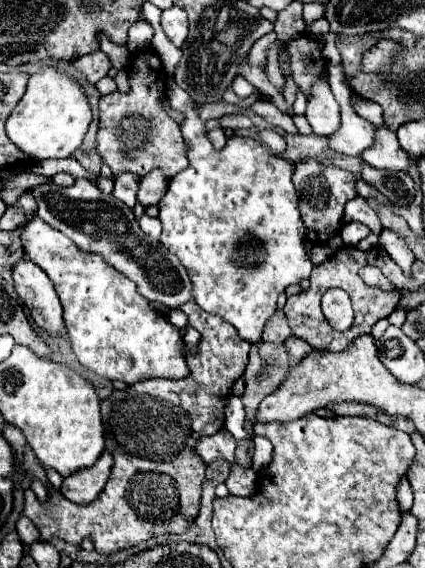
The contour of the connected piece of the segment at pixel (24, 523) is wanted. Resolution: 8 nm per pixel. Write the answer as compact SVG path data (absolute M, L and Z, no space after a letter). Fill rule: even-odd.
M22 516L22 518L18 520L18 524L16 524L16 532L18 532L18 536L22 538L22 544L24 544L26 550L30 548L32 542L40 540L40 532L38 532L38 528L36 528L26 516Z

